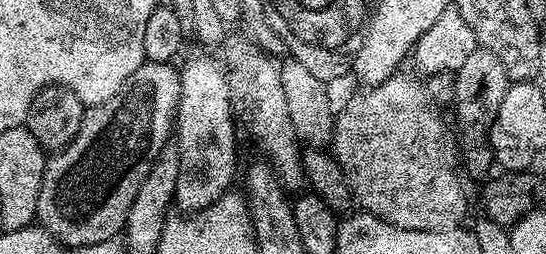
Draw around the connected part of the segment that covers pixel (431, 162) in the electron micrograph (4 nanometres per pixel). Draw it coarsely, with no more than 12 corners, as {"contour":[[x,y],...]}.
{"contour":[[400,72],[335,116],[354,201],[406,230],[458,230],[457,154]]}

